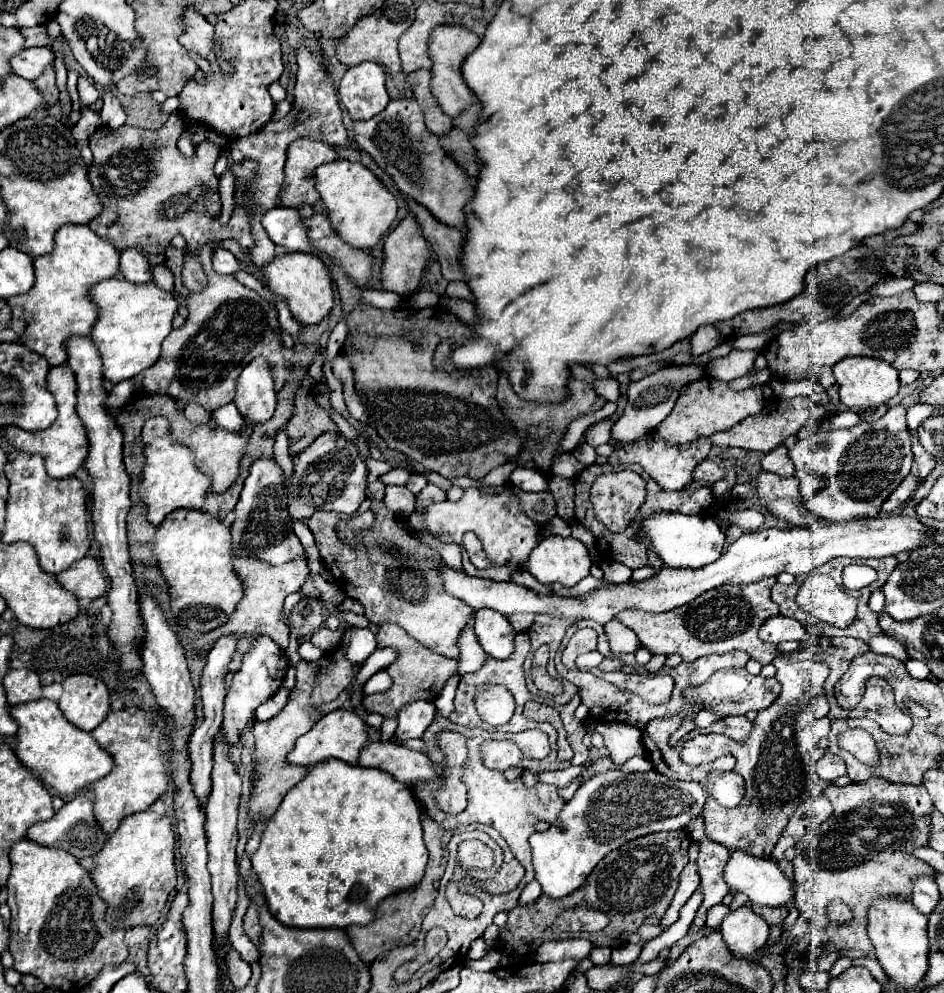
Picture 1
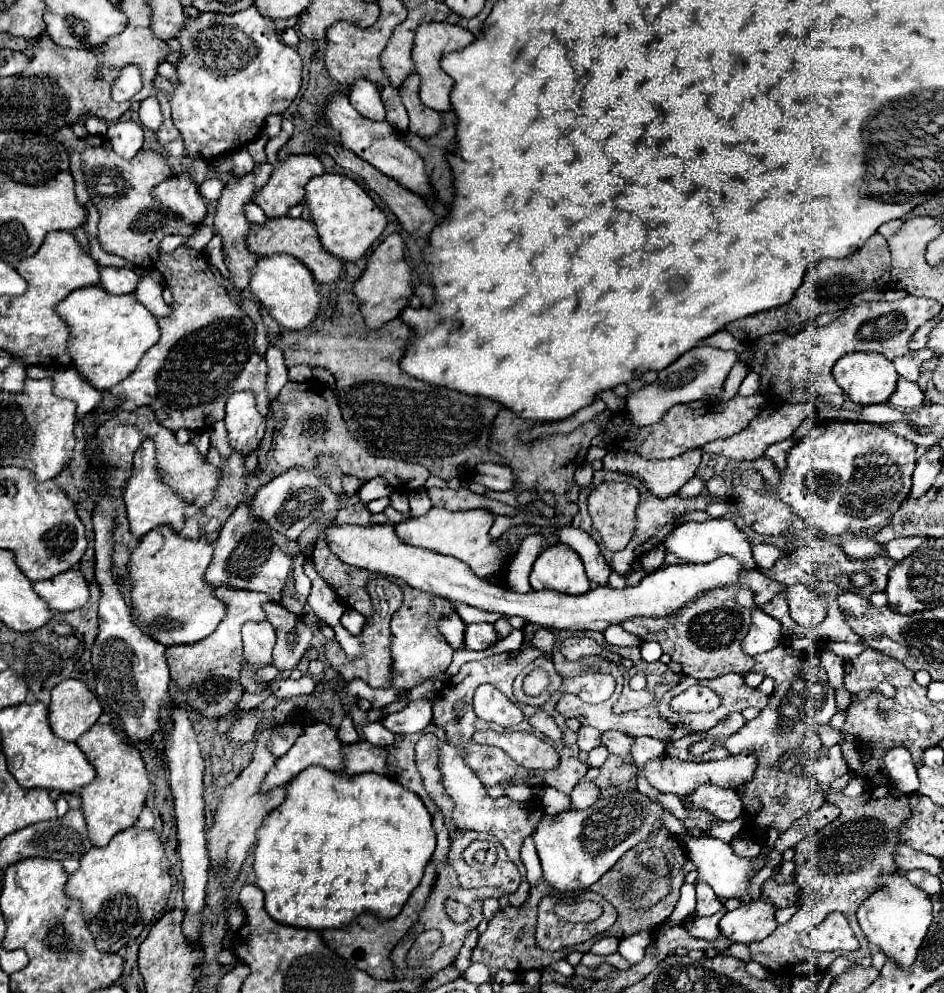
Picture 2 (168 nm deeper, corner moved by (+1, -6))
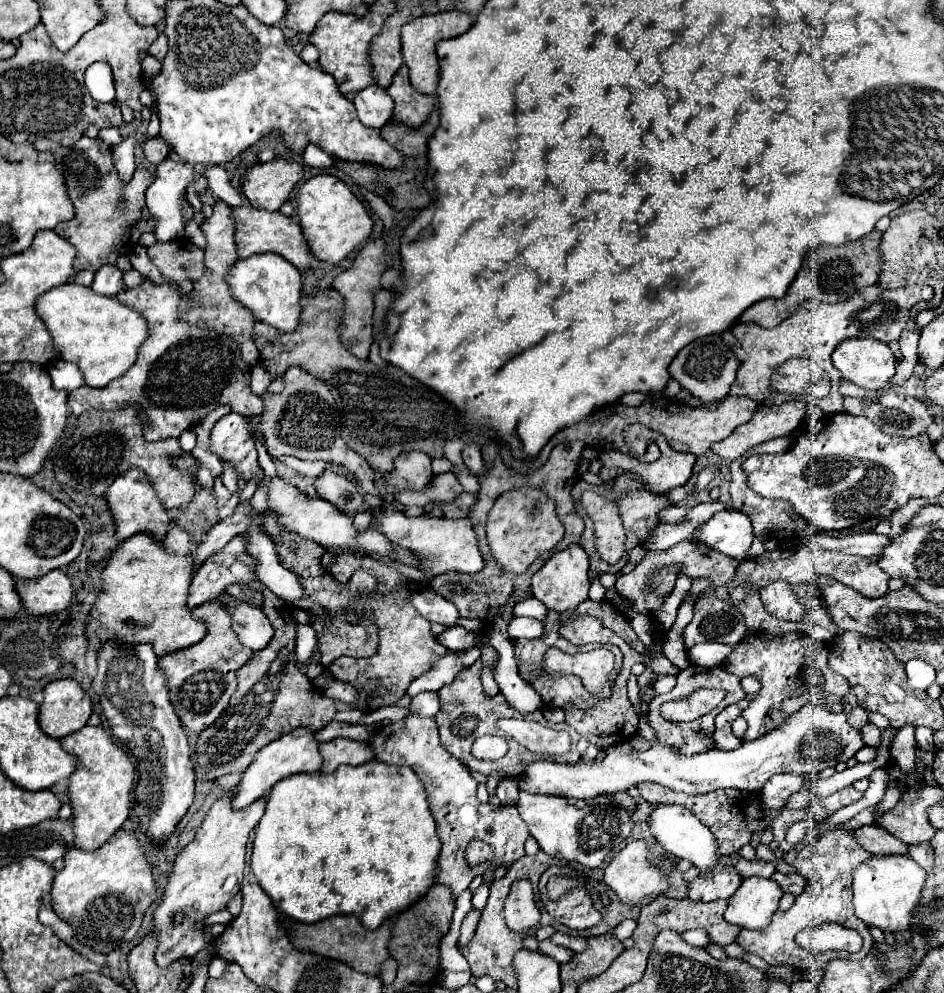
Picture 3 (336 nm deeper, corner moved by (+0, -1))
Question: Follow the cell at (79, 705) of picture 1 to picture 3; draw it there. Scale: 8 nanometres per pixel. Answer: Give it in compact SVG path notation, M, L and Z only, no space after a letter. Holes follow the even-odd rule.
M72 678L54 680L44 688L40 728L52 738L64 738L84 728L92 714L92 700Z

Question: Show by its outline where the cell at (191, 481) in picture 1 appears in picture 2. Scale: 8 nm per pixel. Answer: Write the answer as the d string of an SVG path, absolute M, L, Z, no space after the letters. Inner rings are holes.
M145 439L141 443L141 447L135 451L135 459L133 459L133 473L131 479L127 481L125 489L123 489L123 501L127 507L127 519L129 519L129 529L133 537L141 537L145 533L149 533L151 529L159 527L159 525L169 525L173 531L181 531L185 525L185 507L187 503L183 503L183 499L179 499L179 495L175 495L157 475L155 471L155 445L151 443L151 439Z

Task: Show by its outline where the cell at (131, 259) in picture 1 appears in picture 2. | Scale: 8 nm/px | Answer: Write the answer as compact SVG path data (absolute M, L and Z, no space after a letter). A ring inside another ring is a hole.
M99 267L99 275L101 275L101 289L113 293L113 295L125 295L125 293L133 293L135 285L139 281L137 273L131 269L117 269L117 267Z

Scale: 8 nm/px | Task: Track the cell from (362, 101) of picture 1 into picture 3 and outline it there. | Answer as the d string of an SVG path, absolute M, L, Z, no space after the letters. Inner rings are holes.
M368 86L354 96L354 106L362 124L370 128L382 128L394 112L394 102L380 86Z

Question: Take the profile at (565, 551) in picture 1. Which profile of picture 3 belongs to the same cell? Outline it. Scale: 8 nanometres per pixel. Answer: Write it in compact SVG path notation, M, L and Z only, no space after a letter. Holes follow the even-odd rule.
M572 544L564 548L562 552L556 552L552 558L546 560L546 564L532 576L532 594L540 602L546 604L546 608L564 612L574 610L580 602L588 598L590 578L588 578L588 554L580 544Z

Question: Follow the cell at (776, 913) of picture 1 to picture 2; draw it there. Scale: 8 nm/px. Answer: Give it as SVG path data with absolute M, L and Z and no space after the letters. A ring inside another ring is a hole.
M767 879L763 883L763 889L761 889L761 895L763 897L769 897L777 909L783 909L783 907L789 907L789 905L795 905L797 903L797 893L799 893L799 883L797 881L791 881L791 883L777 883L775 879Z

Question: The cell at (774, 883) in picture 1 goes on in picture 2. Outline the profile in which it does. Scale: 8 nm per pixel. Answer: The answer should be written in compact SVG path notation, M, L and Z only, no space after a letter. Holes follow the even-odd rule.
M685 831L675 837L681 841L687 859L695 863L697 881L709 883L717 897L727 897L727 899L729 897L741 897L741 899L747 897L747 887L749 887L749 879L751 879L751 859L737 857L729 843L715 839L711 835L705 835L705 833Z

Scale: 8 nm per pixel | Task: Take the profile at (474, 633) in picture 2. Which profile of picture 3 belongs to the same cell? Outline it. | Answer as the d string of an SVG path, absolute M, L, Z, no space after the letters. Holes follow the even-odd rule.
M452 626L438 636L438 642L444 644L448 650L468 650L476 644L476 632L470 632L462 626Z

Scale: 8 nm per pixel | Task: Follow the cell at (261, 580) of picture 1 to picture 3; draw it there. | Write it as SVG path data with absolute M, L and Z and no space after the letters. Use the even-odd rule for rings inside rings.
M218 598L200 604L192 610L192 614L208 624L206 636L194 646L160 656L158 666L168 678L170 702L180 716L180 722L192 732L202 732L204 728L212 726L212 722L216 722L224 708L228 708L230 698L236 692L236 672L250 660L253 651L240 646L236 632L232 630L232 614Z

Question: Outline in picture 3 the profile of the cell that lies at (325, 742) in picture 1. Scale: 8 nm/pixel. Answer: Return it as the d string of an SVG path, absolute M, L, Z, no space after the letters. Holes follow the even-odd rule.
M300 728L284 734L282 738L266 744L254 758L254 762L246 768L240 784L238 784L238 796L232 800L232 806L236 810L250 806L254 800L260 796L268 794L276 782L280 782L286 776L298 774L298 772L320 772L322 768L322 754L320 754L320 744L316 742L316 732L310 728Z

